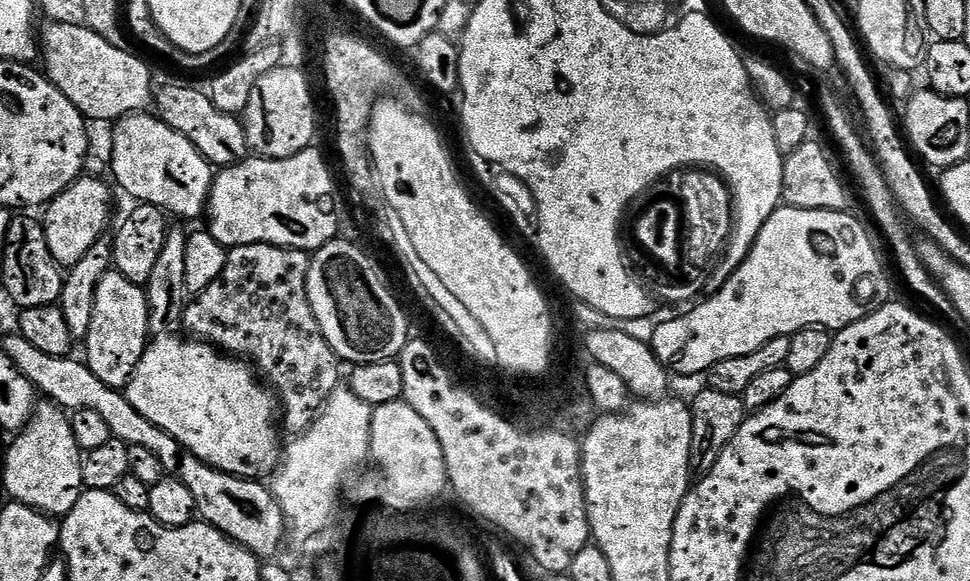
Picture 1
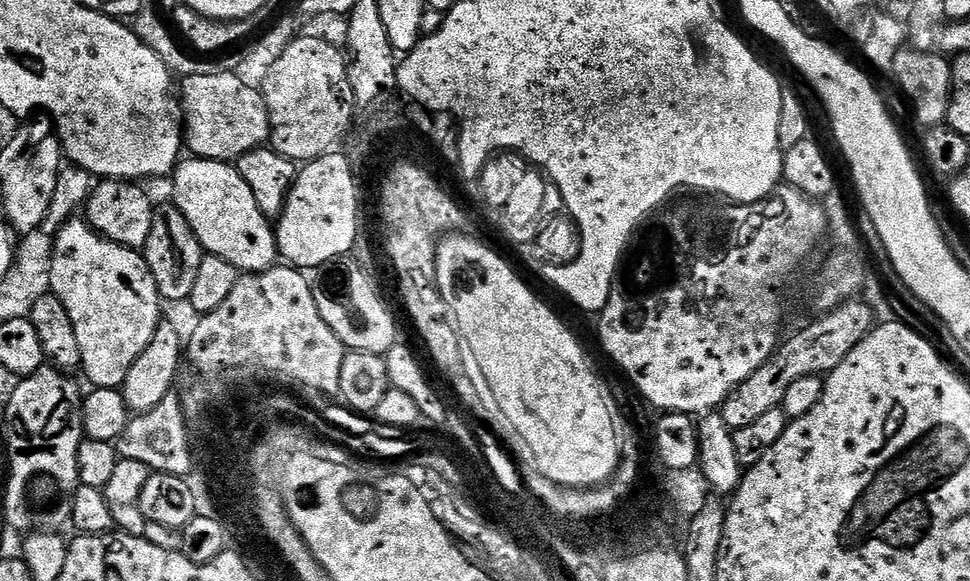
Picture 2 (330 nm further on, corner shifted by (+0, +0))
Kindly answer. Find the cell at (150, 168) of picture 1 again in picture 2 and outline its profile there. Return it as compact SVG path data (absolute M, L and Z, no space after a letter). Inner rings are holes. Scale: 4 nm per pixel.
M184 158L176 166L171 179L174 186L175 205L190 222L198 242L209 256L226 258L230 266L236 268L237 273L265 272L268 268L277 267L278 249L276 234L269 217L258 210L258 202L254 202L254 194L246 182L238 174L238 170L231 163L222 160L202 160L199 158Z

